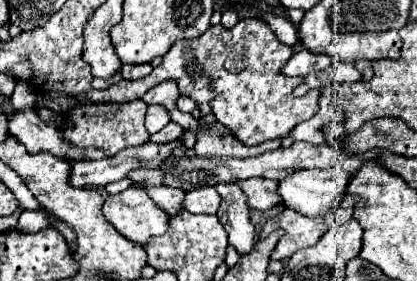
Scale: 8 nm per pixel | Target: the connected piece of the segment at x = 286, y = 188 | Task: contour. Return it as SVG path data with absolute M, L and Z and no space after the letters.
M341 167L321 171L295 171L279 183L279 195L285 205L307 217L321 217L341 203L351 173Z

